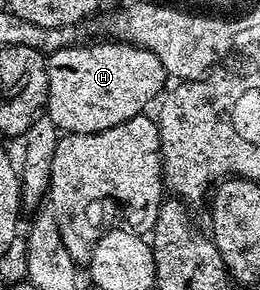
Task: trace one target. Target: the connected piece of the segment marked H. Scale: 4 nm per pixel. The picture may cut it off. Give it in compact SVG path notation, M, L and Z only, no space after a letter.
M116 39L108 40L101 41L98 45L78 43L69 49L60 49L48 54L49 100L47 102L47 116L62 134L107 131L108 128L115 127L117 124L139 116L148 110L148 105L153 100L154 104L166 88L167 74L163 63L159 63L159 59L155 59L155 55L151 55L151 51Z

